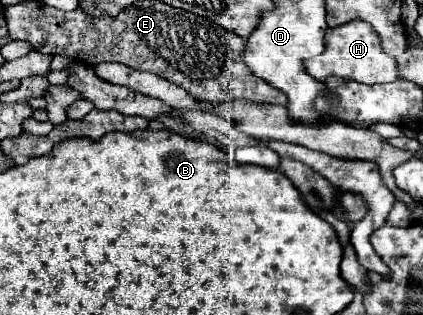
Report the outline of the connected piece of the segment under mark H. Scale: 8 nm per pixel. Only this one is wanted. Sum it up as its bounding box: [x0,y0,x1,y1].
[306,21,398,85]

